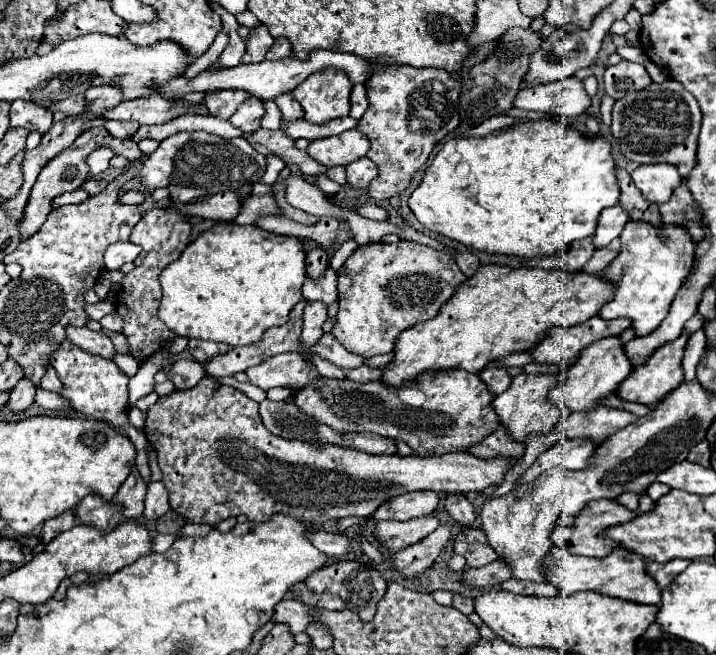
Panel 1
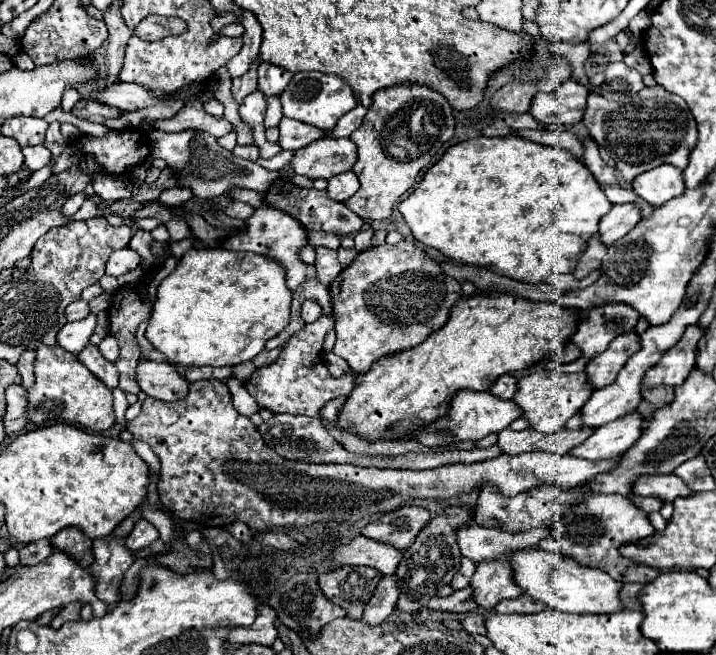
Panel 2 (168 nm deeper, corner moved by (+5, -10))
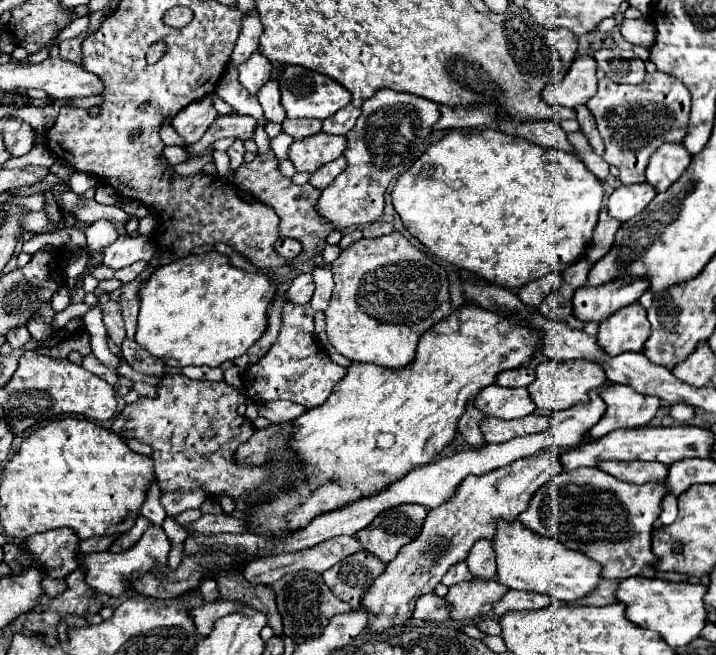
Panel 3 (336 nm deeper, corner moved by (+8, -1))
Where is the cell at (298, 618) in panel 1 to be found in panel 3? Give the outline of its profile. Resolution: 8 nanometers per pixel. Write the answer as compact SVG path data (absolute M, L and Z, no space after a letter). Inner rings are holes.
M219 599L215 603L207 603L207 605L201 605L201 607L195 607L189 611L189 617L197 629L199 635L209 635L215 621L229 615L231 611L239 611L243 605L241 603L235 603L235 601L225 601L225 599Z

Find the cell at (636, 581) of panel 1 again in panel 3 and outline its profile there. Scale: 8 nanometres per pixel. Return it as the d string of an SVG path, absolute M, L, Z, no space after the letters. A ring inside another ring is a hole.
M497 521L493 549L497 555L497 581L509 589L545 593L557 601L571 603L591 593L601 579L599 565L595 565L595 561L583 557L583 553L563 547L551 537L543 537L531 529L525 529L521 521Z

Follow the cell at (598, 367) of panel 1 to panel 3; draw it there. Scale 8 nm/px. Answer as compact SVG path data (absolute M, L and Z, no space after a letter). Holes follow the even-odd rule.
M635 301L601 321L597 341L605 353L619 355L625 351L641 351L649 337L649 321L645 307Z

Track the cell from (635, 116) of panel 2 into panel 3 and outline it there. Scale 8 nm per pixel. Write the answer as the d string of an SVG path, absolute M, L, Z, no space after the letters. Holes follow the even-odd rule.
M655 71L645 77L643 83L639 85L621 85L613 83L611 79L601 79L597 95L587 101L587 107L597 119L599 133L605 141L605 153L603 159L609 165L615 165L619 169L619 179L623 185L633 185L643 181L643 169L649 163L649 157L663 145L663 143L675 143L681 141L687 133L687 121L689 121L689 105L691 97L687 87L661 71ZM635 109L645 109L645 111L657 111L657 135L647 143L643 141L643 135L647 131L647 125L641 121L639 111Z

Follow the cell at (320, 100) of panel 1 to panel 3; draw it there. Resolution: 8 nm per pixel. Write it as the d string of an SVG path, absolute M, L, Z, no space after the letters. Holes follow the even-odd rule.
M295 65L285 67L279 79L279 87L281 87L281 105L287 111L287 117L295 117L295 119L309 117L323 121L351 103L351 95L347 93L347 89L343 89L343 85L305 67L295 67Z

